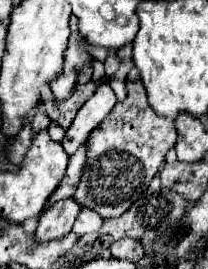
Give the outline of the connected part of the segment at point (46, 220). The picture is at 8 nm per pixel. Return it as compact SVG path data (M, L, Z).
M73 197L57 201L53 207L49 207L39 217L39 227L35 231L35 241L37 243L49 243L49 241L65 237L71 231L73 221L75 221L75 217L79 215L81 209L83 207Z

